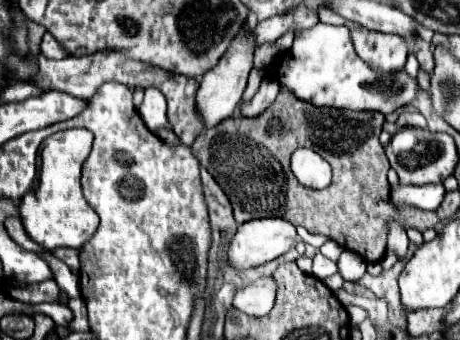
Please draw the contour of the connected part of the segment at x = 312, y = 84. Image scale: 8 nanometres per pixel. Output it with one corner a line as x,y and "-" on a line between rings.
316,23
316,27
310,27
308,31
298,31
294,45
284,55
276,57
270,65
270,75
298,99
316,107
352,111
370,109
384,115
410,105
420,91
418,81
412,79
406,71
396,71
396,75
380,75
380,71
372,71
372,67
368,67
368,63
356,55
350,31
346,27
326,23

